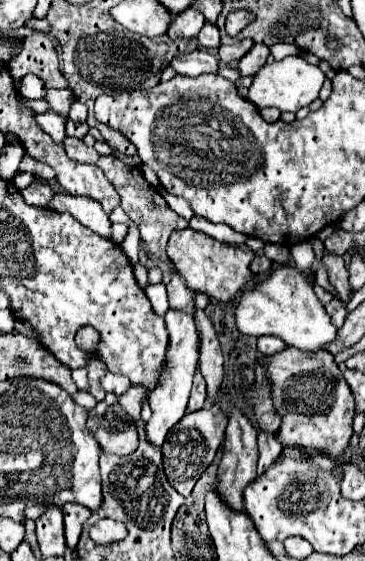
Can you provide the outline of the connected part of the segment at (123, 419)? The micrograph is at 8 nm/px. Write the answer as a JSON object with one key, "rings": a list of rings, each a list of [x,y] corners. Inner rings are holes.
{"rings":[[[100,401],[88,417],[88,427],[92,435],[98,439],[100,449],[112,455],[130,455],[138,447],[138,429],[134,419],[116,405],[106,405]]]}

